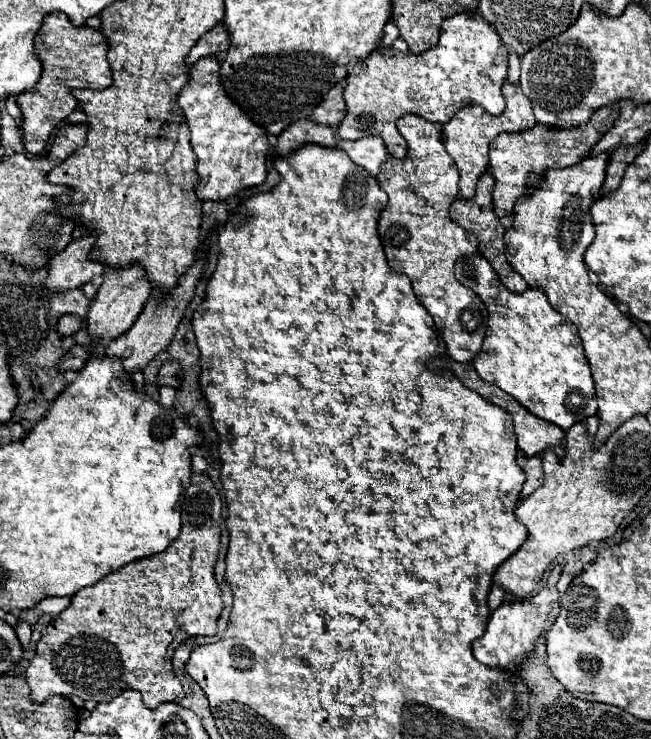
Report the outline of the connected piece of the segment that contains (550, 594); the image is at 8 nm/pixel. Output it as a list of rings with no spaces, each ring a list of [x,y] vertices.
[[[550,577],[538,595],[522,599],[518,603],[502,603],[496,611],[492,611],[486,633],[480,639],[476,639],[472,645],[474,657],[488,667],[500,667],[500,669],[510,669],[514,665],[520,665],[526,657],[532,657],[536,639],[544,631],[544,623],[552,611],[554,601],[558,599],[558,591],[554,583],[556,579]]]

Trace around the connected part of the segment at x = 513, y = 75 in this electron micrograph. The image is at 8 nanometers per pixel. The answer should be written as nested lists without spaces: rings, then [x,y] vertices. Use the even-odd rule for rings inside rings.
[[[510,53],[510,65],[508,65],[507,81],[519,83],[520,78],[520,57],[516,53]]]

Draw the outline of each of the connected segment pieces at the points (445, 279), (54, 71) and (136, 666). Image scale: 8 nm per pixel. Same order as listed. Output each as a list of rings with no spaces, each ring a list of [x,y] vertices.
[[[404,115],[404,117],[400,117],[400,121],[396,121],[396,127],[408,143],[408,153],[404,159],[388,157],[382,163],[380,173],[376,175],[380,189],[386,191],[386,195],[388,195],[388,203],[384,205],[380,219],[378,219],[378,235],[380,235],[390,269],[396,273],[400,271],[410,277],[414,295],[420,299],[420,303],[432,315],[434,325],[446,343],[446,353],[458,363],[470,363],[474,359],[474,355],[482,349],[482,341],[484,341],[486,329],[488,329],[486,327],[488,313],[486,313],[486,305],[480,301],[480,297],[476,297],[468,287],[458,283],[458,279],[454,277],[456,259],[478,251],[476,237],[470,231],[462,229],[458,223],[454,223],[448,215],[452,201],[458,197],[458,169],[442,145],[442,125],[440,123],[426,121],[420,115]]]
[[[50,13],[44,17],[42,29],[34,39],[36,55],[42,61],[42,77],[40,81],[18,95],[18,105],[22,109],[24,121],[24,145],[26,151],[38,155],[44,151],[54,127],[68,119],[70,113],[78,107],[72,89],[80,87],[108,87],[112,85],[112,71],[106,59],[108,41],[106,37],[92,27],[76,27],[64,13]]]
[[[194,473],[192,475],[192,483],[188,487],[188,491],[184,494],[181,504],[181,520],[182,526],[180,535],[170,543],[170,547],[164,551],[164,553],[158,553],[154,557],[148,557],[148,559],[142,559],[142,561],[134,561],[134,563],[128,563],[128,567],[124,565],[122,569],[106,575],[104,579],[100,579],[98,583],[94,583],[92,587],[84,587],[80,589],[74,597],[72,597],[72,603],[68,605],[68,609],[64,609],[52,623],[48,623],[42,631],[42,637],[36,645],[36,655],[30,659],[28,663],[28,669],[26,669],[26,681],[32,689],[32,699],[38,701],[44,701],[48,699],[50,695],[64,695],[64,697],[80,697],[84,701],[94,701],[94,703],[108,703],[112,701],[114,697],[118,697],[122,691],[126,689],[136,689],[142,693],[142,699],[144,699],[144,705],[148,709],[156,709],[160,703],[178,703],[182,697],[184,697],[184,689],[182,689],[182,683],[176,679],[174,675],[174,669],[172,669],[172,655],[174,651],[188,639],[188,637],[196,637],[196,635],[206,635],[206,637],[212,637],[216,635],[216,621],[224,609],[224,603],[222,603],[222,591],[220,591],[220,585],[216,583],[214,579],[214,563],[216,563],[216,555],[218,555],[218,549],[220,549],[220,513],[222,513],[222,501],[220,501],[220,495],[214,487],[214,483],[210,481],[208,475],[198,475]]]

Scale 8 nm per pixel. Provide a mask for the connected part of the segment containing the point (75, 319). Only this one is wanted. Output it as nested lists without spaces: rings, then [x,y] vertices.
[[[64,315],[64,317],[60,317],[60,321],[56,325],[56,329],[58,329],[58,333],[62,337],[76,335],[82,327],[84,327],[84,323],[82,323],[82,319],[78,315]]]

